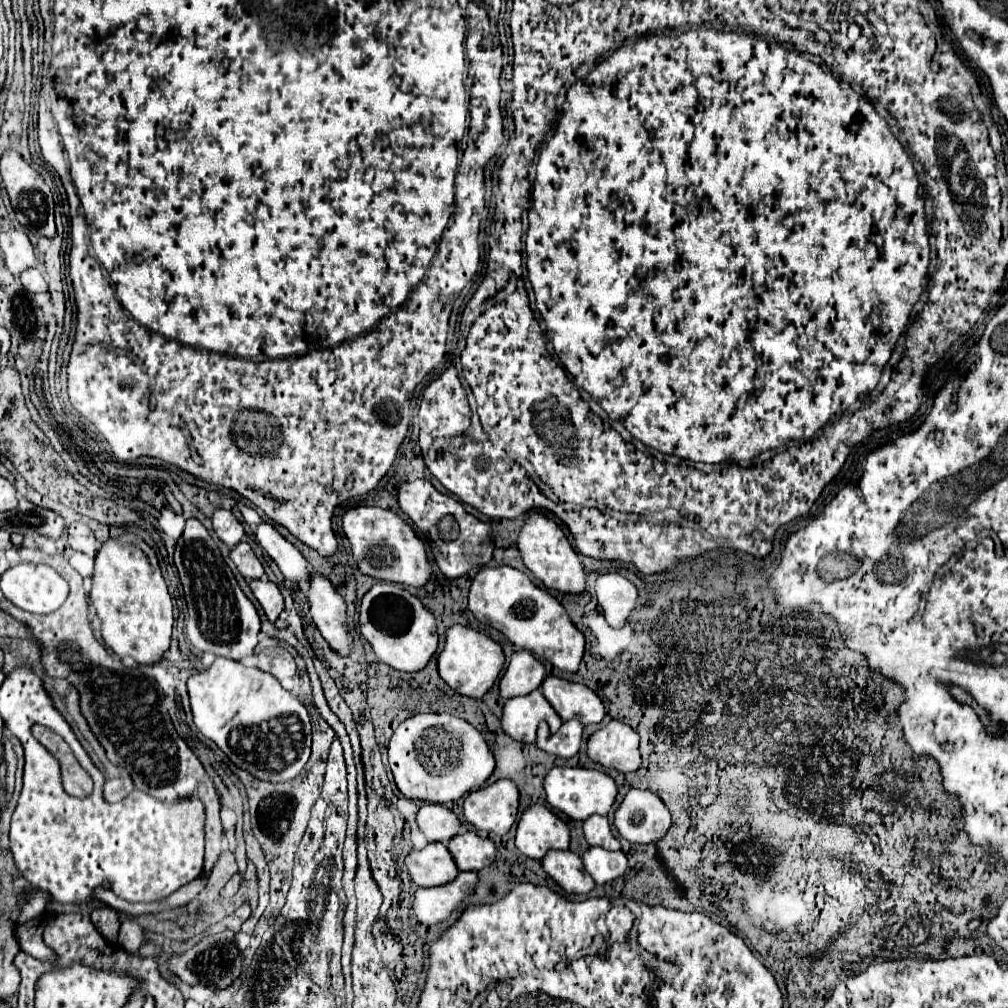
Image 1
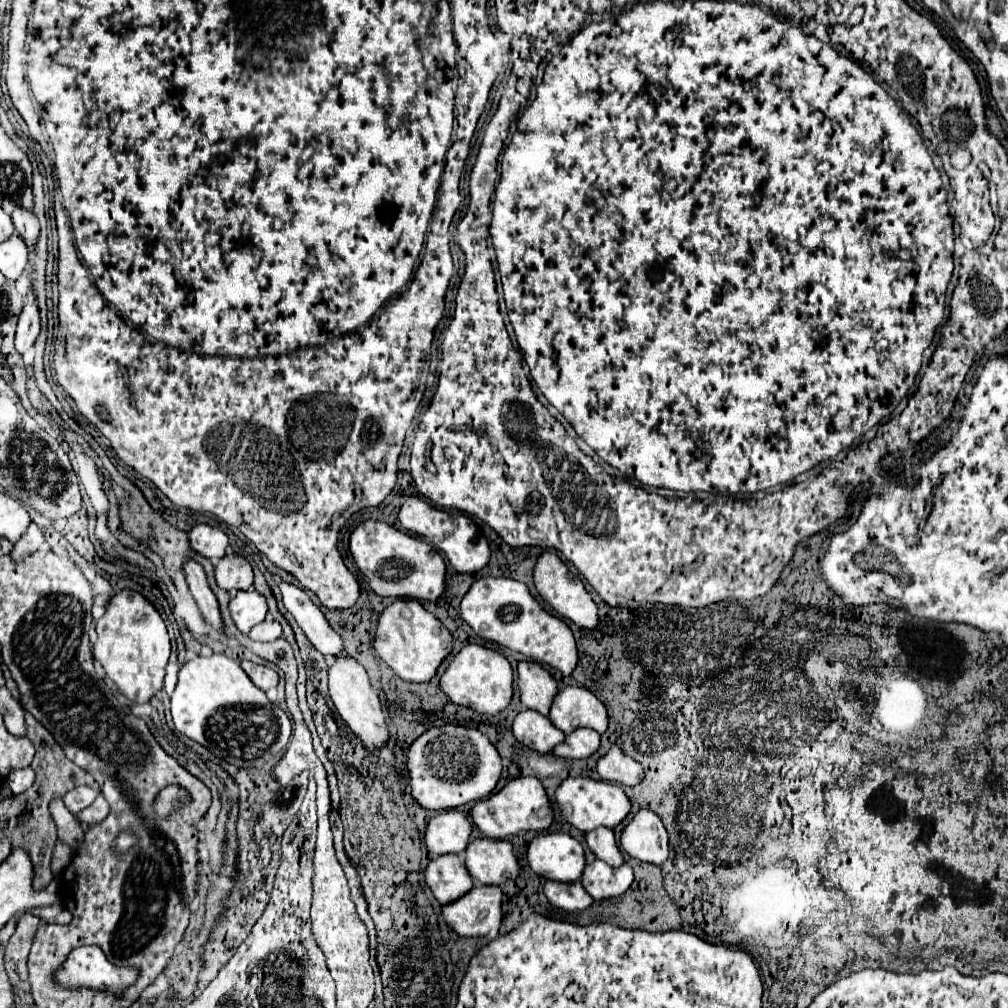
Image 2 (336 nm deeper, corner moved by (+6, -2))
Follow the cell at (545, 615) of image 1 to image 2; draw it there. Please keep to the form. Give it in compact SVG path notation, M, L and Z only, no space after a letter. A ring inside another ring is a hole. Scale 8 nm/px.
M508 577L476 579L460 603L460 615L478 637L500 643L538 663L546 663L564 675L570 675L578 663L572 629L560 617L540 607L528 587L520 581Z

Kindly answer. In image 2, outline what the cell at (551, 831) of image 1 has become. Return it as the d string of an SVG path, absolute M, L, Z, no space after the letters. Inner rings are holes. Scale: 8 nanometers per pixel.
M538 833L526 859L536 875L554 881L578 881L586 865L582 845L568 833Z

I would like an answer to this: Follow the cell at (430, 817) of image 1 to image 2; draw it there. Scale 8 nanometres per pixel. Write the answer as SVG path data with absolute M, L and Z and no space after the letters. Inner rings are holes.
M444 811L430 819L424 843L432 855L460 853L470 841L470 831L472 825L460 811Z

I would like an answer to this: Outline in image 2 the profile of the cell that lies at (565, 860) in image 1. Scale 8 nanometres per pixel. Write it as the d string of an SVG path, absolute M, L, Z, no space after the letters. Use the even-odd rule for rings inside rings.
M546 881L544 893L552 907L564 909L564 911L584 911L594 901L582 887L582 881L576 881L576 883Z

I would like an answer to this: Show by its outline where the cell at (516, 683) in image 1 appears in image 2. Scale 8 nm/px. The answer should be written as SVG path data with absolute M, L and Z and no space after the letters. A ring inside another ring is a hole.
M536 661L518 663L518 691L524 707L530 707L542 715L548 715L558 685L554 677Z

